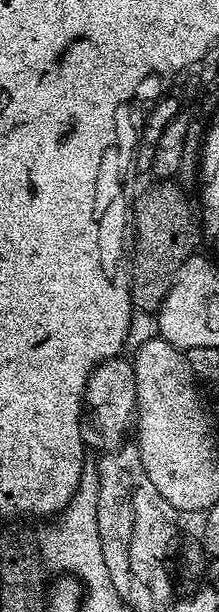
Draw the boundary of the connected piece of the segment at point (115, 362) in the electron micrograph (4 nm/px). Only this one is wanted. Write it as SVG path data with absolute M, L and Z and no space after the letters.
M126 357L110 358L94 370L89 376L83 393L85 407L85 425L83 440L88 447L103 446L104 451L115 449L124 441L127 429L132 429L136 421L135 405L137 404L137 380L135 368Z

